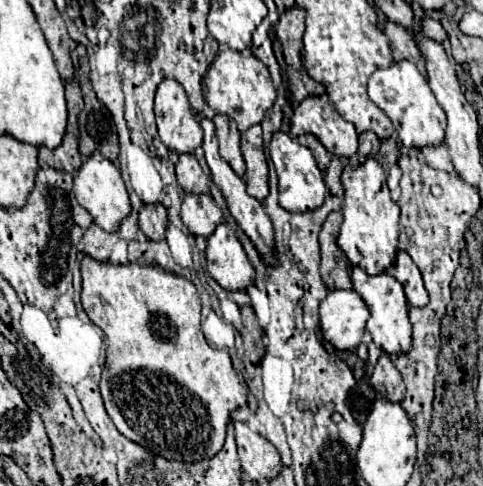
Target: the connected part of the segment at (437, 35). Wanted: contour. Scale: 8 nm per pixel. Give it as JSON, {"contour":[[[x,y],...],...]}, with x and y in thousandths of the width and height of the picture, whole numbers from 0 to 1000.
{"contour":[[[890,35],[878,39],[878,68],[886,68],[886,76],[894,76],[894,80],[907,84],[907,88],[915,88],[915,84],[928,76],[923,64],[919,64],[919,56],[911,51],[911,43],[899,43],[899,39],[890,39]]]}

